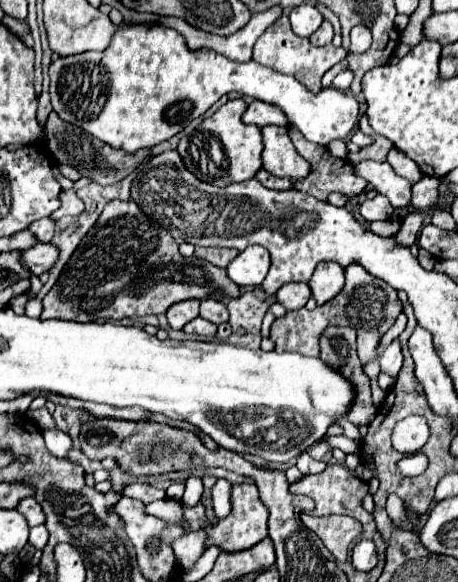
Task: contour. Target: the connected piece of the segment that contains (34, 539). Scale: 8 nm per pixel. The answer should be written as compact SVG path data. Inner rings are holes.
M42 524L42 526L34 526L34 528L30 530L30 544L32 544L34 548L42 550L42 548L46 546L46 542L48 542L48 530L46 530L46 526L44 526L44 524Z

